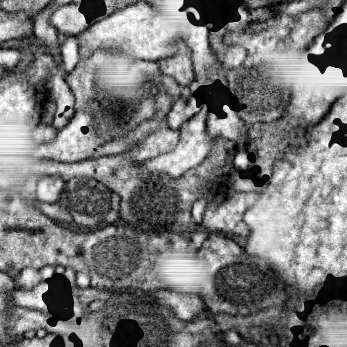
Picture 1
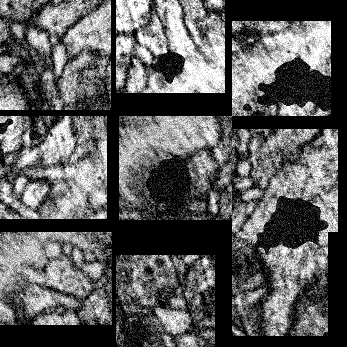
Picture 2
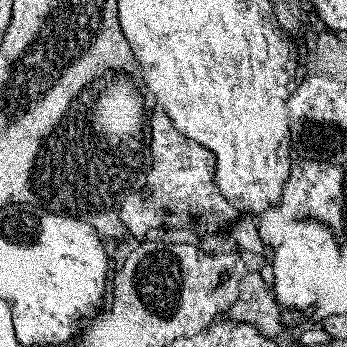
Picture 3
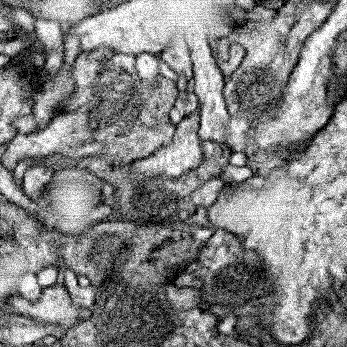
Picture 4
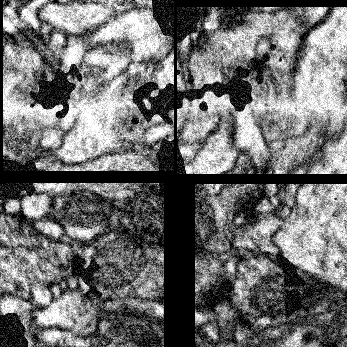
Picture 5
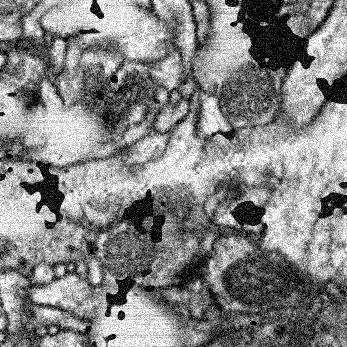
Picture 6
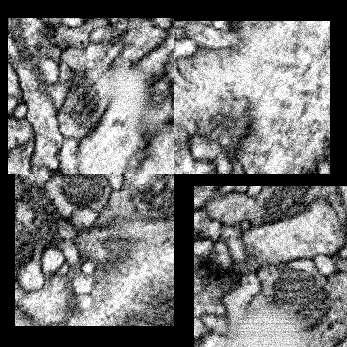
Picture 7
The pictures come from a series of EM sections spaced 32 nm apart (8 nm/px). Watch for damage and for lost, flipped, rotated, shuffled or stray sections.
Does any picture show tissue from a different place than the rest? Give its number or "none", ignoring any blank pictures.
3

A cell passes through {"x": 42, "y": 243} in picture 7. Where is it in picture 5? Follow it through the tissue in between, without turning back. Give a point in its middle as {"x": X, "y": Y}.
{"x": 42, "y": 295}

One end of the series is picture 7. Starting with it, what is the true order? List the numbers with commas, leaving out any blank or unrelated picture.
7, 4, 2, 1, 6, 5

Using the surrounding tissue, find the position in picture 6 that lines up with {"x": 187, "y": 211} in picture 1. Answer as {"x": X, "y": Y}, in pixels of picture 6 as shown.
{"x": 199, "y": 207}

